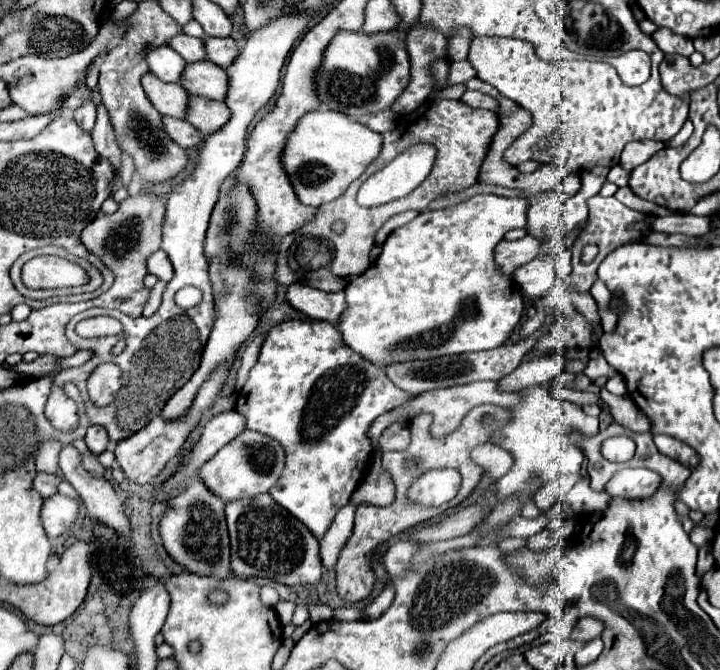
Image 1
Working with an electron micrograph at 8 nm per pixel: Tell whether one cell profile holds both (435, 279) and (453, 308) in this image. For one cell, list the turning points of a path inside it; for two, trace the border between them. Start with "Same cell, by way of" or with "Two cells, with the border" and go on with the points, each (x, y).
Same cell, by way of (439, 294)

